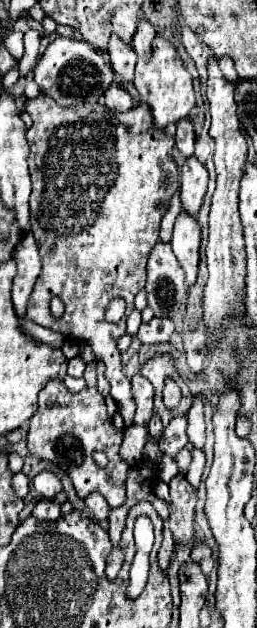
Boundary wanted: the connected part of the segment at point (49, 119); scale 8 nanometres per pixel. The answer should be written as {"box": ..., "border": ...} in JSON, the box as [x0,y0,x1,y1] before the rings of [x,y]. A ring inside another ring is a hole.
{"box":[25,93,179,425],"border":[[[41,93],[39,97],[27,101],[27,113],[33,119],[33,127],[27,129],[27,141],[31,147],[29,171],[33,181],[29,201],[31,233],[39,245],[41,275],[35,283],[25,315],[47,329],[65,333],[69,341],[87,343],[93,347],[95,357],[105,361],[110,395],[117,403],[125,425],[129,425],[135,407],[129,379],[121,371],[121,351],[117,349],[117,341],[125,335],[125,319],[133,311],[135,295],[145,287],[147,255],[159,241],[159,223],[165,215],[165,207],[169,205],[171,195],[179,189],[179,171],[171,155],[175,141],[165,135],[165,131],[157,131],[153,127],[151,111],[145,103],[137,103],[123,115],[111,113],[105,105],[65,111]],[[53,295],[59,295],[65,305],[65,313],[61,317],[53,317],[49,311],[49,299]],[[115,297],[125,299],[127,311],[119,323],[107,323],[105,309]]]}

